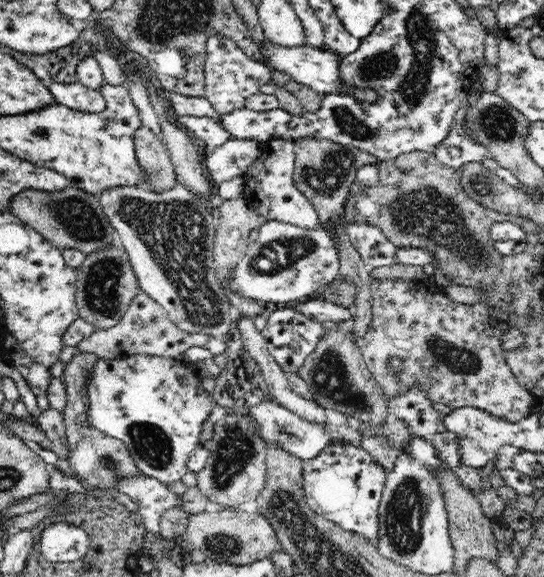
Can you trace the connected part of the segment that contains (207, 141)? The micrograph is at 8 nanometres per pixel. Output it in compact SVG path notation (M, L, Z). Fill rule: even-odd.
M178 117L177 122L187 128L203 155L212 153L217 146L229 140L230 132L219 119L209 117Z

